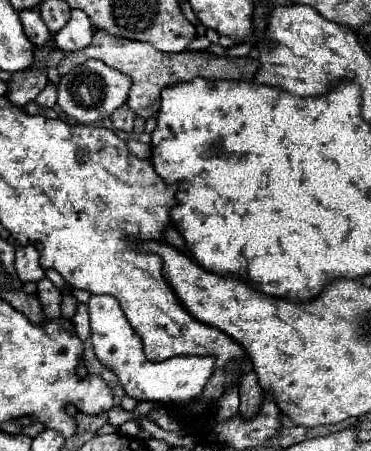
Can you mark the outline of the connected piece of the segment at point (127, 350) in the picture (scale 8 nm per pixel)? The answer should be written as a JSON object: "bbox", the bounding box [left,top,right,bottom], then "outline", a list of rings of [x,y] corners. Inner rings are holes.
{"bbox":[89,296,215,410],"outline":[[[91,296],[89,302],[91,316],[91,340],[97,358],[113,368],[123,384],[125,392],[135,400],[151,400],[159,402],[173,410],[189,410],[191,404],[201,396],[207,380],[215,370],[215,356],[193,356],[193,358],[169,358],[163,362],[149,362],[141,348],[141,338],[127,322],[119,302],[115,296]]]}

